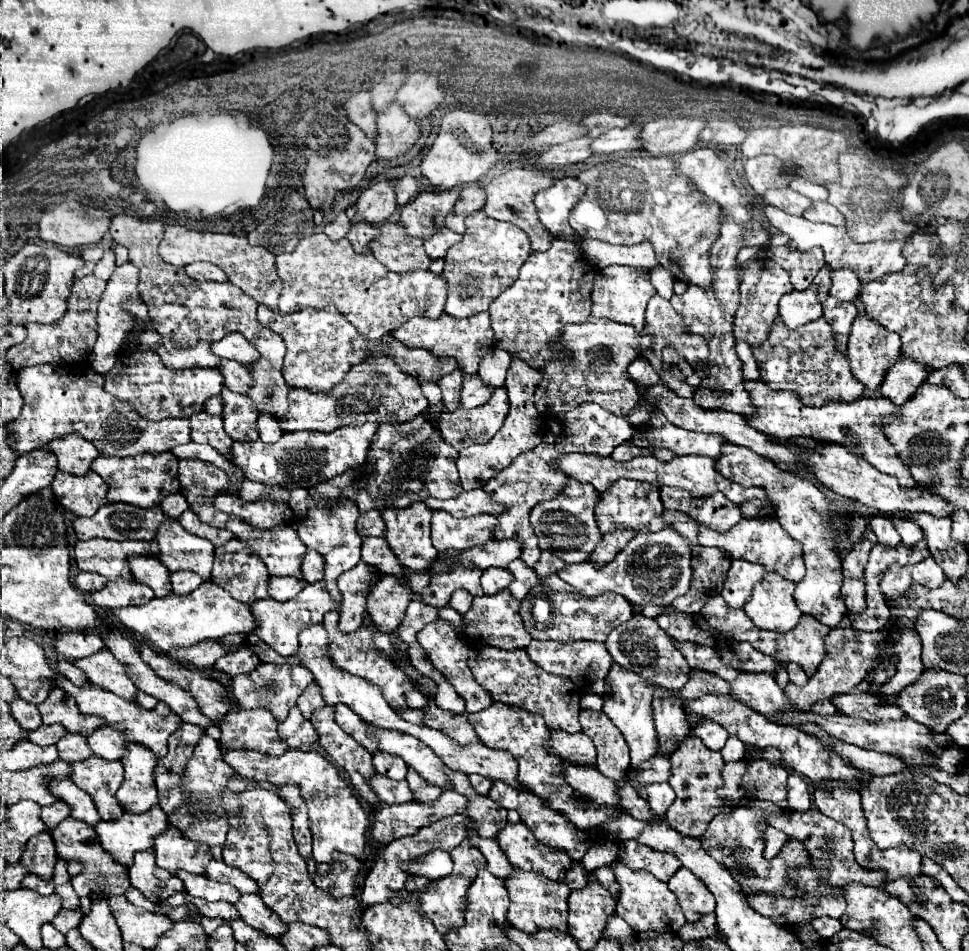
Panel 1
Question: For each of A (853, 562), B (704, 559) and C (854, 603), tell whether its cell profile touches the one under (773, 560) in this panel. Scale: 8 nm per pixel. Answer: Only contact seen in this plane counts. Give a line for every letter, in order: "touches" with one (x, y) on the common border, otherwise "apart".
A: apart
B: touches (718, 547)
C: apart

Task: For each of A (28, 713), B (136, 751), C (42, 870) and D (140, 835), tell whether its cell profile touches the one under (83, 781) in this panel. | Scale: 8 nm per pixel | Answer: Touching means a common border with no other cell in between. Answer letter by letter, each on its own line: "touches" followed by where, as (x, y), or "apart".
A: apart
B: touches (120, 786)
C: apart
D: touches (113, 819)

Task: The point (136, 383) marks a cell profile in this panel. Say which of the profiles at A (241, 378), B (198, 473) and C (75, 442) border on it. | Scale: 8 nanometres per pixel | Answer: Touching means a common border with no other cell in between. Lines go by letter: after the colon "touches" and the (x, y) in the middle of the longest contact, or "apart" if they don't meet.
A: touches (222, 376)
B: apart
C: apart

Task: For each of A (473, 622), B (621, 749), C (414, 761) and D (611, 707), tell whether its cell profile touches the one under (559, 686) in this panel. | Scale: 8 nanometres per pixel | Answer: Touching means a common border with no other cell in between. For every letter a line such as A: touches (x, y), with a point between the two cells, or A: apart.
A: touches (498, 647)
B: touches (579, 721)
C: apart
D: apart

